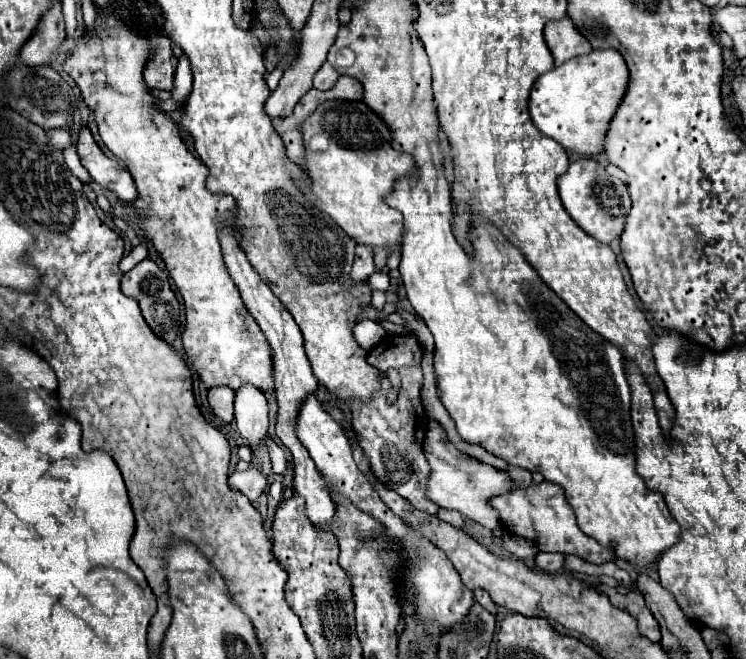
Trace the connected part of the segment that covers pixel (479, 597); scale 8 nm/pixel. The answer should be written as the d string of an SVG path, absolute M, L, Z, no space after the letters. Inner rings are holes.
M476 591L476 593L474 593L474 599L476 599L486 611L490 611L492 615L498 615L498 607L494 605L494 601L490 599L490 595L488 595L486 591Z

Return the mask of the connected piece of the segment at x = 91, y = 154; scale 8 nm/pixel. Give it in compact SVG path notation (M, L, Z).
M82 127L78 133L76 151L80 155L82 165L88 169L88 173L98 185L116 193L116 197L124 203L132 203L136 199L136 185L132 181L132 175L118 161L102 153L88 127Z

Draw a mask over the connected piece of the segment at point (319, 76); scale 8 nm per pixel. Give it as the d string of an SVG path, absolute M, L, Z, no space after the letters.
M326 61L326 63L318 69L318 73L314 75L314 89L326 91L326 89L334 87L336 81L338 81L338 73L336 73L336 69Z

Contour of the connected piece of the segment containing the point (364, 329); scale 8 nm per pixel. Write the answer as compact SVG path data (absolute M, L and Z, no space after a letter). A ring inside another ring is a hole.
M372 319L357 322L353 328L353 334L358 344L367 351L376 347L386 337L386 331L382 329L382 325Z

